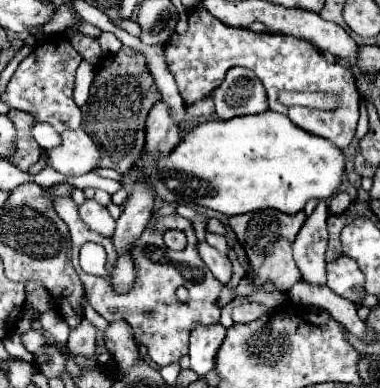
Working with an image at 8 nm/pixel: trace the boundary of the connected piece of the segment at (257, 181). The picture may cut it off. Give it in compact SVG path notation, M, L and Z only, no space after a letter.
M266 110L264 114L238 116L230 120L208 120L192 130L178 142L178 146L160 160L154 160L142 150L138 162L128 172L132 180L148 182L148 186L164 202L174 204L196 204L216 210L220 214L246 214L252 210L274 208L286 214L296 214L304 208L310 198L330 198L336 194L344 174L344 156L342 150L332 142L308 134L306 130L294 126L288 116Z

